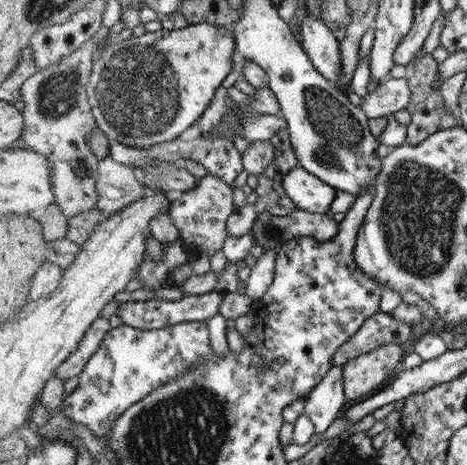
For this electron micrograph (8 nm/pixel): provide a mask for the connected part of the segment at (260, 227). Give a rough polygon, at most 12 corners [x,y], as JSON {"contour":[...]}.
{"contour":[[295,209],[256,216],[253,242],[273,250],[296,236],[331,240],[338,223]]}

